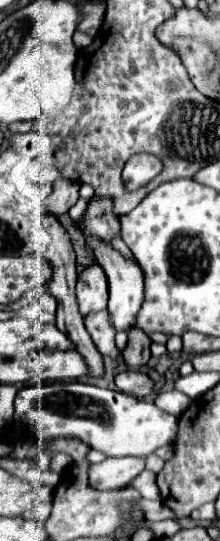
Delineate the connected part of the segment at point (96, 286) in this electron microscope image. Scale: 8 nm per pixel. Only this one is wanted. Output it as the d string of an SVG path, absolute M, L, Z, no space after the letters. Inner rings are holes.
M99 265L87 267L77 277L77 303L83 319L93 311L107 309L107 281Z

